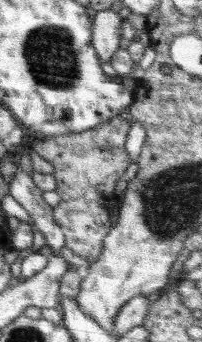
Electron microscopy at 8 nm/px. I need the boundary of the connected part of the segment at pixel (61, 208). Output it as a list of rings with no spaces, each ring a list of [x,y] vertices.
[[[120,118],[120,122],[108,122],[90,131],[58,136],[34,136],[33,150],[53,166],[53,175],[57,182],[55,191],[60,196],[60,202],[53,208],[53,217],[65,236],[65,246],[74,254],[85,258],[90,265],[101,256],[105,236],[112,230],[111,209],[117,207],[118,202],[112,202],[108,198],[114,196],[114,182],[118,182],[118,178],[128,168],[128,154],[124,150],[128,128],[130,126]]]

